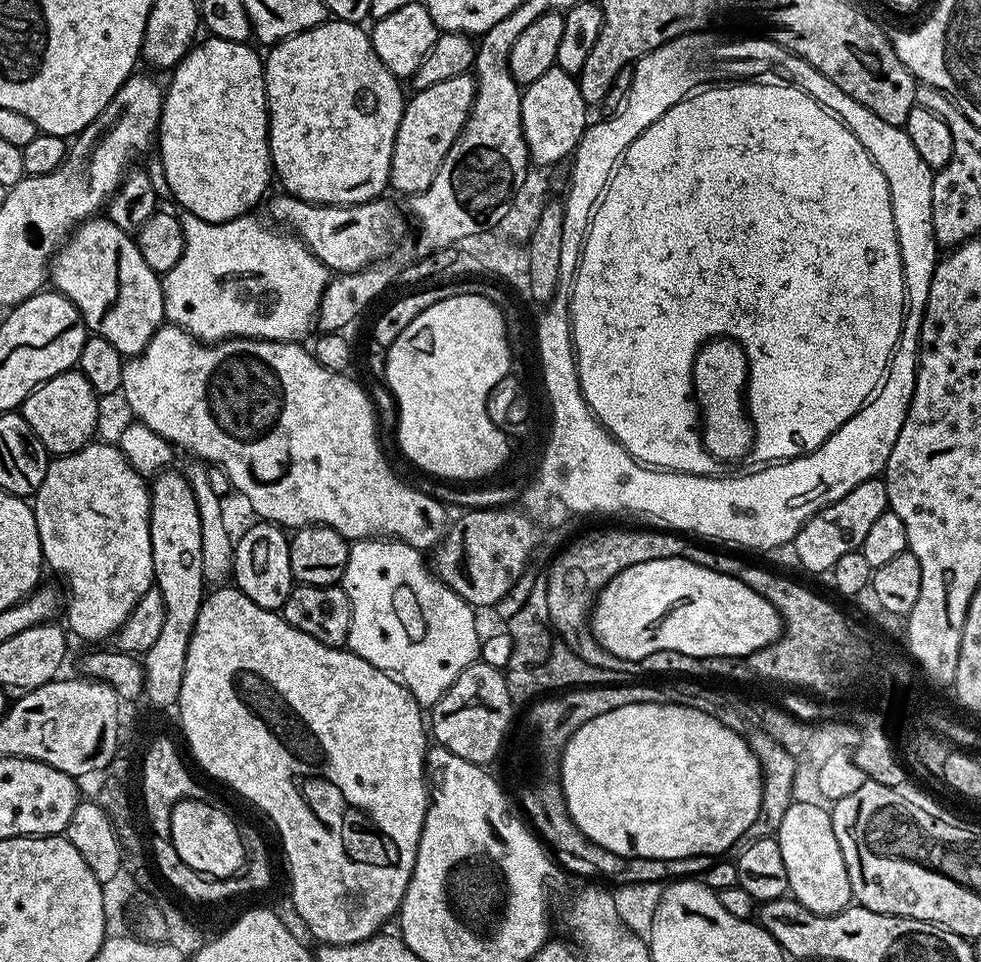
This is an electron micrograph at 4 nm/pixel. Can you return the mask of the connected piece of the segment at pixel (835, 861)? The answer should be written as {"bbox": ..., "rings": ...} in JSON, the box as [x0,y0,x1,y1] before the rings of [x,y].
{"bbox":[774,799,852,914],"rings":[[[797,799],[790,806],[790,810],[786,810],[782,826],[778,826],[774,835],[782,850],[782,862],[798,862],[798,876],[814,878],[814,898],[823,902],[822,908],[825,913],[835,914],[840,909],[849,907],[852,887],[846,874],[838,838],[834,838],[831,811],[823,803],[820,804],[815,804],[812,800]]]}

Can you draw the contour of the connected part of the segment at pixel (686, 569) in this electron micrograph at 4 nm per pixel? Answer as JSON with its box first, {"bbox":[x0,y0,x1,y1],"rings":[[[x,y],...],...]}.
{"bbox":[590,556,782,662],"rings":[[[675,556],[674,558],[658,558],[654,562],[638,562],[638,566],[630,566],[622,570],[615,576],[610,583],[601,588],[600,595],[596,597],[596,603],[592,606],[590,613],[590,631],[600,645],[610,654],[629,662],[639,662],[646,658],[648,654],[654,654],[664,650],[677,651],[680,654],[690,655],[694,658],[721,658],[730,656],[733,658],[745,658],[760,648],[768,647],[774,643],[782,633],[782,621],[780,612],[774,608],[760,592],[756,592],[746,582],[742,582],[731,571],[719,572],[715,566],[709,566],[707,563],[695,562],[694,559],[687,556]]]}

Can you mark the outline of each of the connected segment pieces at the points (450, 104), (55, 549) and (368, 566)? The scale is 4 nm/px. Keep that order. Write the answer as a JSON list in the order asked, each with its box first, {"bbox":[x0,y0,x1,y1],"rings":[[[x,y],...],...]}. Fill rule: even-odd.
[{"bbox":[390,74,476,197],"rings":[[[468,74],[455,76],[446,78],[446,82],[419,89],[415,95],[404,105],[390,161],[390,188],[404,192],[405,197],[415,196],[434,182],[434,174],[438,174],[442,158],[446,158],[450,146],[454,146],[462,126],[468,121],[468,112],[476,97],[476,82]]]},{"bbox":[31,442,154,640],"rings":[[[89,442],[85,448],[79,448],[78,451],[72,452],[69,456],[55,457],[49,463],[46,470],[46,478],[42,478],[42,486],[38,486],[36,495],[31,501],[32,513],[36,519],[38,526],[38,538],[42,546],[42,554],[46,561],[47,567],[53,568],[58,575],[64,576],[64,580],[68,583],[68,592],[72,597],[66,600],[66,616],[68,612],[67,627],[72,627],[71,635],[77,636],[80,640],[104,640],[115,637],[120,627],[126,622],[126,618],[134,610],[134,606],[138,602],[138,598],[142,598],[142,594],[146,594],[149,588],[153,587],[154,577],[152,574],[152,547],[150,546],[150,522],[148,521],[148,511],[150,510],[149,485],[146,483],[145,477],[141,476],[130,466],[130,462],[115,443],[112,444],[96,444],[97,442]]]},{"bbox":[342,538,482,706],"rings":[[[369,538],[367,540],[355,541],[348,550],[348,561],[346,562],[342,587],[350,598],[350,606],[352,607],[352,625],[350,626],[347,647],[355,656],[361,656],[366,662],[370,662],[370,666],[374,666],[378,670],[382,670],[388,673],[388,675],[396,677],[412,693],[417,704],[431,706],[438,702],[438,698],[442,698],[442,694],[456,681],[458,674],[462,674],[462,670],[466,670],[466,666],[477,663],[480,655],[482,632],[476,629],[477,613],[474,611],[472,605],[467,604],[462,597],[454,594],[454,590],[450,590],[445,586],[434,575],[431,567],[426,563],[425,557],[423,560],[420,556],[423,556],[421,549],[412,548],[409,544],[404,544],[395,538]]]}]

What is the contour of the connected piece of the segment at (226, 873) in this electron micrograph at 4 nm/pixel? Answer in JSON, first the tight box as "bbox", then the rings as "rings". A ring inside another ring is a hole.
{"bbox":[166,798,245,880],"rings":[[[204,798],[176,801],[172,805],[172,815],[168,817],[166,827],[179,857],[205,877],[226,880],[236,876],[245,867],[245,853],[239,836],[240,824],[232,821],[222,809],[207,804]]]}

